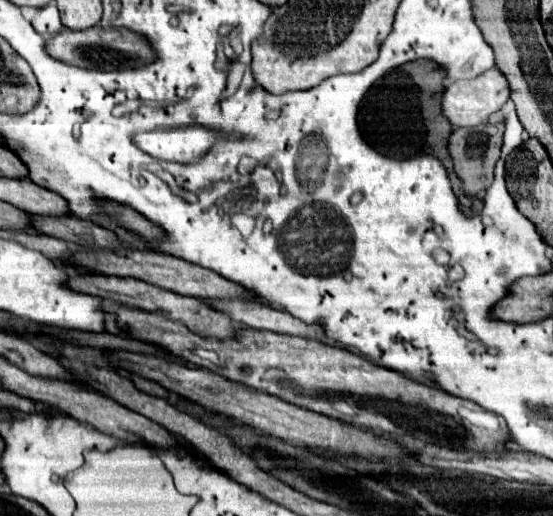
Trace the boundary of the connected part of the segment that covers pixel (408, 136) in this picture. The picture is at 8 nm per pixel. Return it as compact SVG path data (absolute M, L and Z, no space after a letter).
M416 60L402 64L400 68L382 76L366 94L360 106L360 130L364 138L380 152L390 158L412 158L418 154L438 156L450 178L456 174L448 152L448 138L452 134L450 120L442 114L446 70L434 62Z

